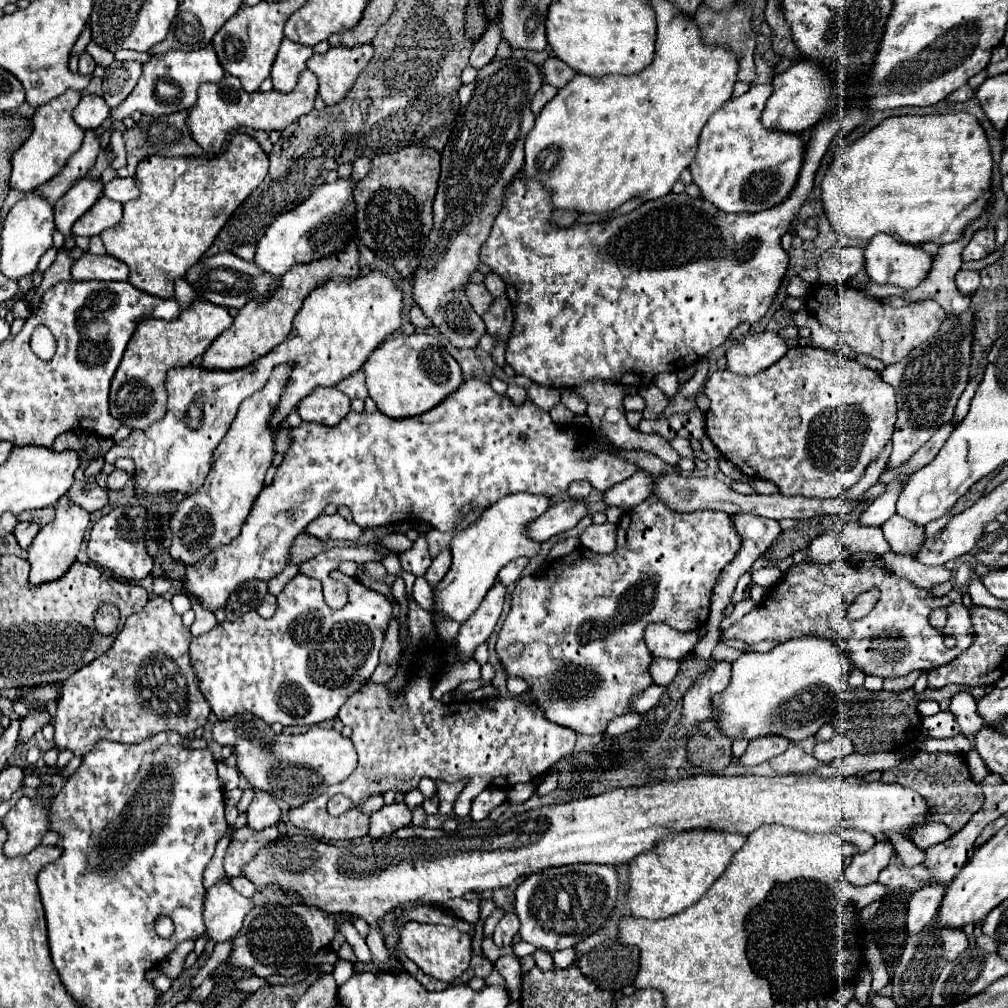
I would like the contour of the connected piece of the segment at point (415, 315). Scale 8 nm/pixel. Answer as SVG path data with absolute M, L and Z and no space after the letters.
M417 305L413 306L410 310L410 320L412 321L412 324L418 328L426 328L433 325L430 319Z

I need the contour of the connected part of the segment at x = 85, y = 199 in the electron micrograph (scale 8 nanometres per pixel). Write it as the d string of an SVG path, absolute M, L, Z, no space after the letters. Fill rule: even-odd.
M80 179L74 187L60 197L54 205L56 229L68 239L72 237L72 225L96 203L102 193L102 183L98 179Z

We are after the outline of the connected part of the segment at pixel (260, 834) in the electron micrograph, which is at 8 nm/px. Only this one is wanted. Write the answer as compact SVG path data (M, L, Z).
M276 825L262 829L262 831L254 831L252 827L238 829L224 857L224 869L228 877L242 875L242 867L248 865L248 861L252 861L252 857L256 857L260 849L272 845L272 841L276 839L278 839Z

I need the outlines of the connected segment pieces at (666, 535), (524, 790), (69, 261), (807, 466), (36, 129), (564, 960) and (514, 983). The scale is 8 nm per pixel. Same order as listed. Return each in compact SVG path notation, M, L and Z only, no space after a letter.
M650 495L648 499L644 499L640 505L636 505L634 509L626 511L618 523L618 549L614 555L596 555L590 549L578 547L576 551L572 551L566 557L560 557L556 561L552 561L542 573L536 575L524 575L514 593L512 593L512 609L498 633L498 641L496 641L496 653L498 659L506 671L508 677L520 677L528 683L528 693L532 697L534 705L540 705L542 713L548 717L548 721L556 723L556 725L564 725L568 729L574 729L576 733L584 733L584 735L604 735L608 729L608 723L618 717L618 715L626 715L626 713L634 713L632 711L632 697L636 693L642 693L644 689L648 689L654 681L652 675L648 673L648 665L652 663L652 653L644 641L644 629L650 623L666 623L676 631L696 631L700 629L706 619L708 619L708 607L710 607L710 595L712 595L712 587L716 583L716 579L720 577L722 569L732 563L732 559L736 557L740 549L740 537L734 531L732 523L730 523L730 515L722 513L722 511L694 511L694 513L674 513L670 509L666 509L654 495Z
M528 781L528 783L520 783L520 785L514 785L510 791L508 791L508 803L510 805L520 805L520 803L524 803L524 801L528 801L530 799L530 795L536 791L536 787L534 787L534 783L532 781Z
M58 249L56 261L52 263L50 269L44 271L44 275L42 275L42 285L36 289L36 293L34 293L32 299L30 299L30 307L32 307L32 309L38 307L38 301L40 301L40 297L44 295L46 289L54 287L54 285L60 283L60 281L72 281L72 275L70 275L72 265L74 265L74 259L70 257L70 251L68 251L68 249Z
M792 347L780 361L776 361L772 367L766 371L760 371L756 375L738 375L732 371L716 371L710 375L706 381L704 393L712 401L710 411L706 413L706 433L728 461L732 461L744 475L756 477L756 479L766 479L778 485L782 495L800 495L808 499L828 499L828 497L842 497L866 471L866 467L874 461L874 457L882 451L886 441L892 437L892 429L896 423L896 393L894 389L880 381L880 375L872 369L862 367L858 361L846 359L834 351L824 351L816 347Z
M68 89L64 91L60 97L54 97L50 103L42 105L40 109L34 111L30 125L32 125L32 133L30 137L14 151L10 163L12 163L12 175L10 175L10 187L18 189L18 191L32 191L38 185L42 185L44 181L52 179L56 173L60 173L60 169L64 167L64 161L80 149L82 139L84 139L84 129L80 125L74 123L72 119L72 111L74 107L80 103L82 95L80 91Z
M573 948L551 953L555 965L559 968L568 968L572 966L576 960L576 954Z
M516 955L510 957L500 957L496 961L496 969L504 977L508 995L512 1001L520 1001L520 981L522 981L522 971L520 971L520 961Z

